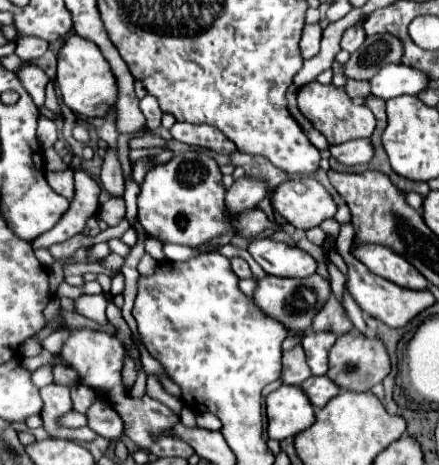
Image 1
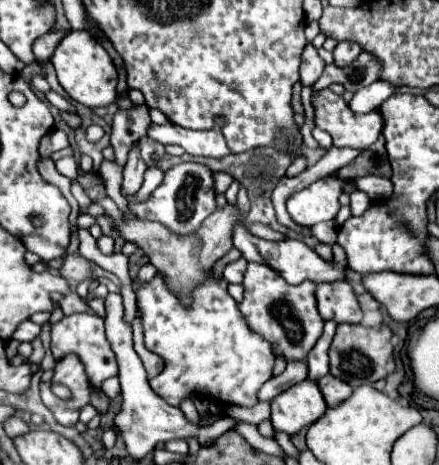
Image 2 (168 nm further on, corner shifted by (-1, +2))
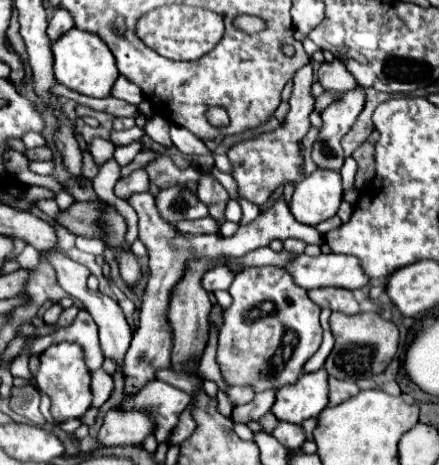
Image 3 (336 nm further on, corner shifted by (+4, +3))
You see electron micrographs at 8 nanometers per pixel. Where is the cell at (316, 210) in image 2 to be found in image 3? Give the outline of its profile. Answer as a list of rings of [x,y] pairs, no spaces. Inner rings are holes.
[[[316,170],[294,190],[290,212],[308,226],[316,226],[338,212],[342,202],[342,178],[334,170]]]

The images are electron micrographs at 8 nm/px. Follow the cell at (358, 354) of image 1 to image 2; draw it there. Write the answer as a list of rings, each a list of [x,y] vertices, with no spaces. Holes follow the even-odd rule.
[[[341,323],[337,325],[337,333],[333,337],[331,349],[331,375],[339,377],[341,381],[359,387],[359,385],[371,385],[395,369],[395,359],[393,359],[393,343],[391,343],[391,329],[387,325],[379,327],[363,327],[363,325],[347,325]]]

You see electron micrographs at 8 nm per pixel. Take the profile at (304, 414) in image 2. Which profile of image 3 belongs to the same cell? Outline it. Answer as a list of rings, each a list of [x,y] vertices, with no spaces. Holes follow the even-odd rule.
[[[322,368],[312,374],[302,374],[292,386],[284,386],[276,392],[276,404],[272,412],[278,420],[302,424],[308,418],[316,418],[328,406],[328,372]]]

